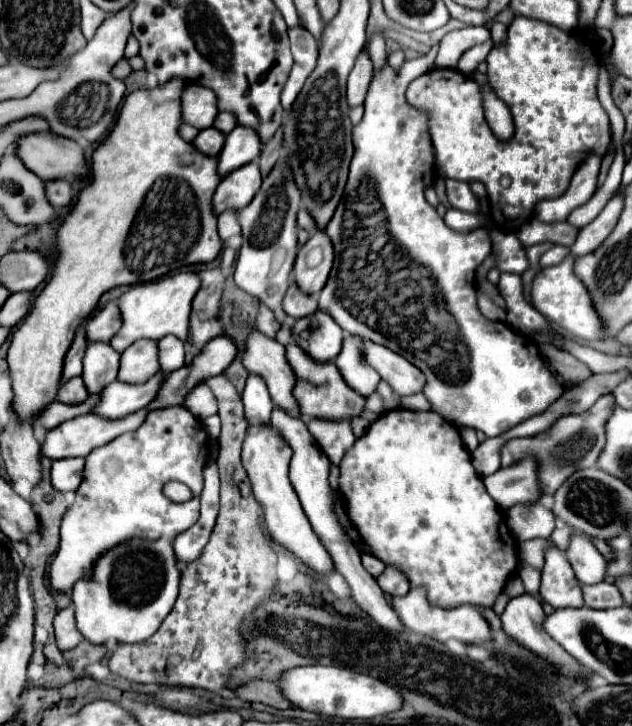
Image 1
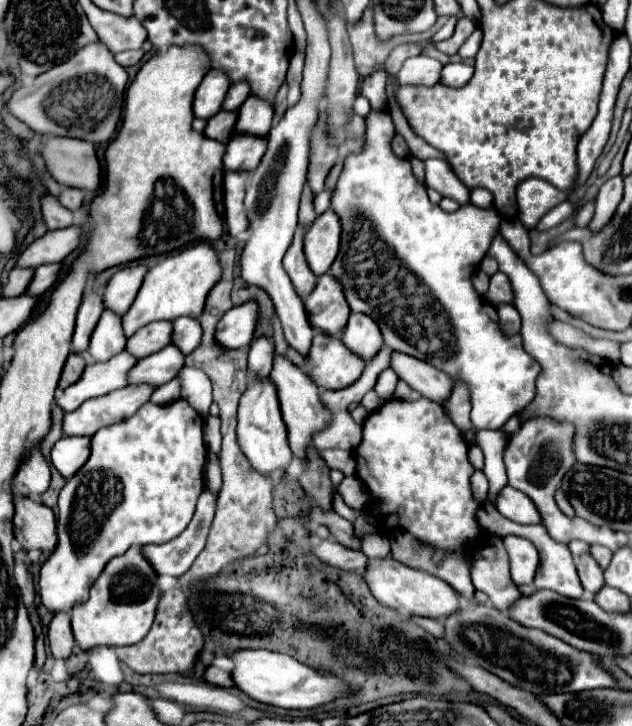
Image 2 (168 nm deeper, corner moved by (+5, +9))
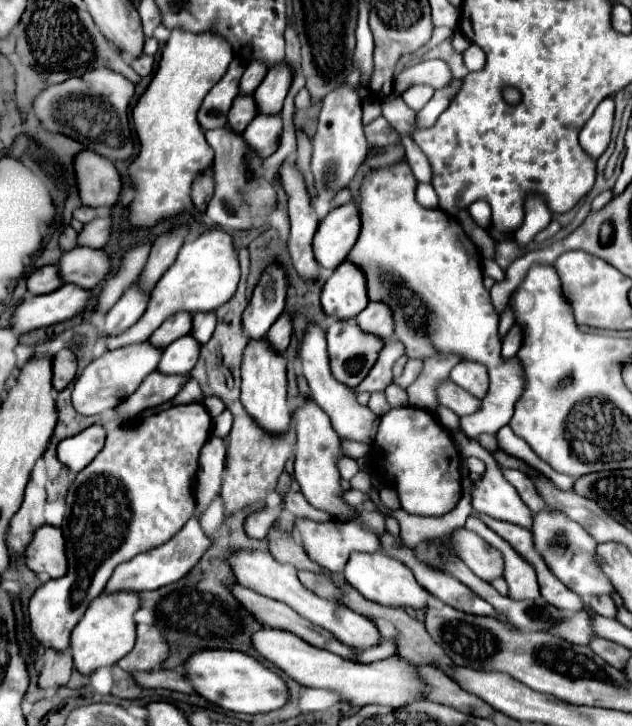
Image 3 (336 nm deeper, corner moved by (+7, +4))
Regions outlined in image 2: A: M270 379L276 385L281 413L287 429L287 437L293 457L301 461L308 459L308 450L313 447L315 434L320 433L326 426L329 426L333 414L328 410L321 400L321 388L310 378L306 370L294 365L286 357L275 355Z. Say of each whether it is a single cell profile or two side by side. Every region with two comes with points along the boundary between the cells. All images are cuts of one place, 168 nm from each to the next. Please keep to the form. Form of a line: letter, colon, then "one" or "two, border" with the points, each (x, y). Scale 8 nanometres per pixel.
A: one

